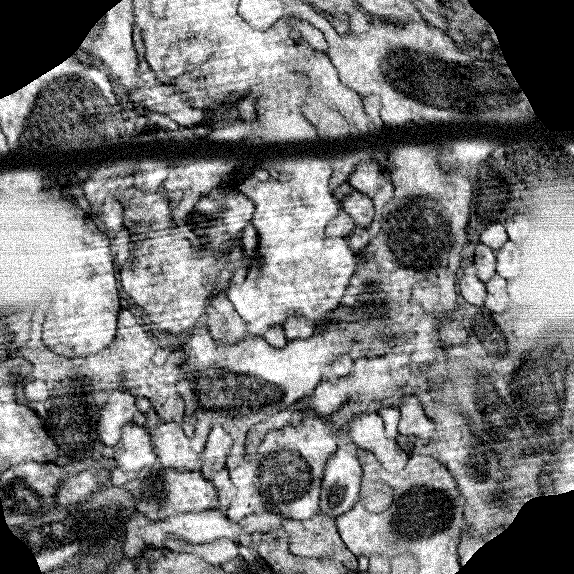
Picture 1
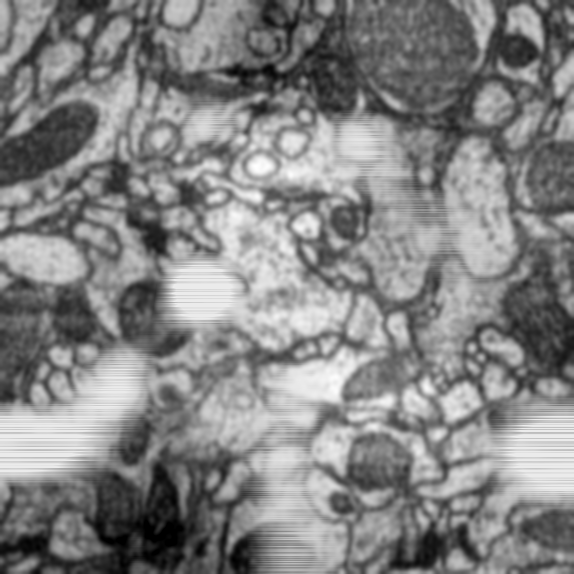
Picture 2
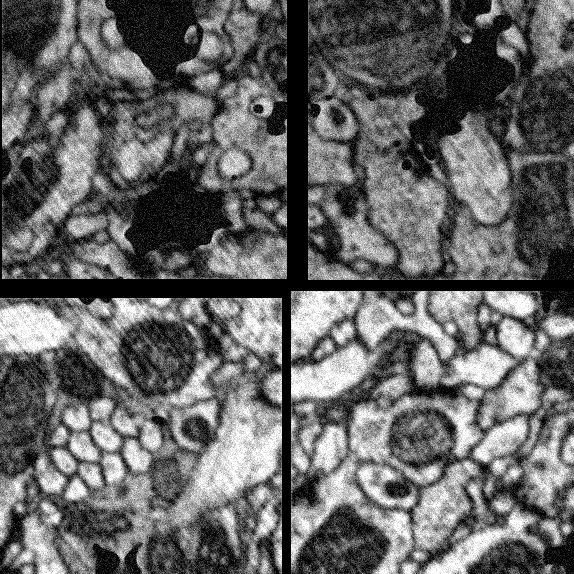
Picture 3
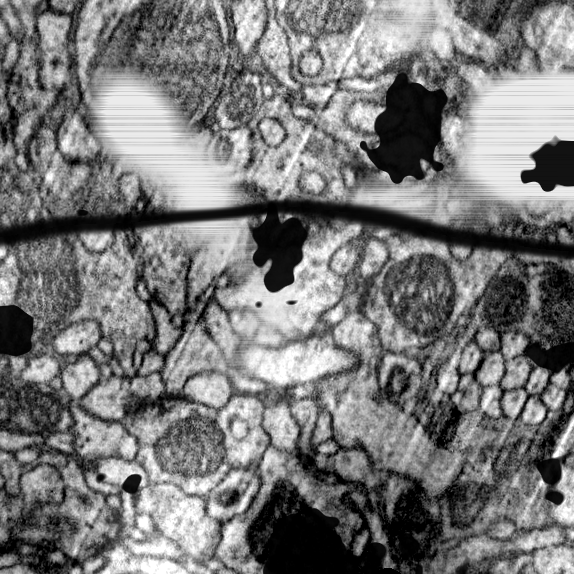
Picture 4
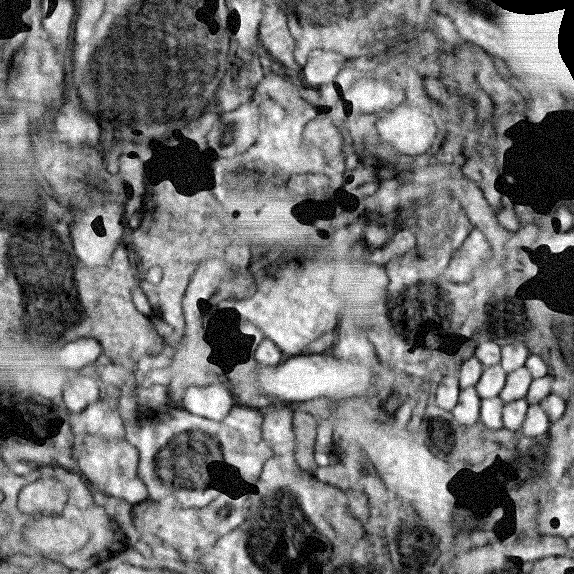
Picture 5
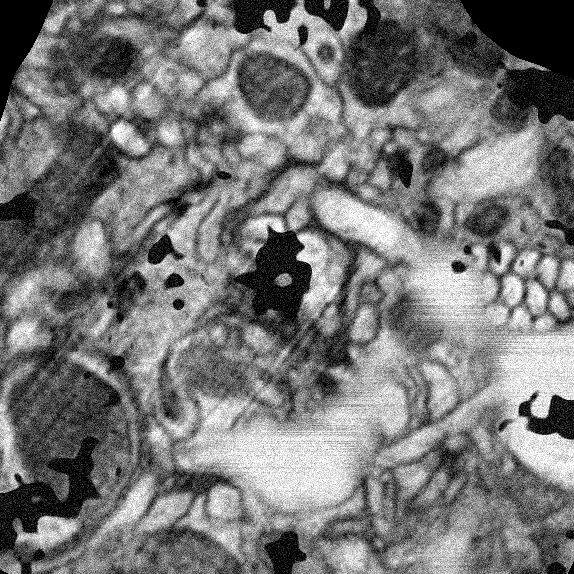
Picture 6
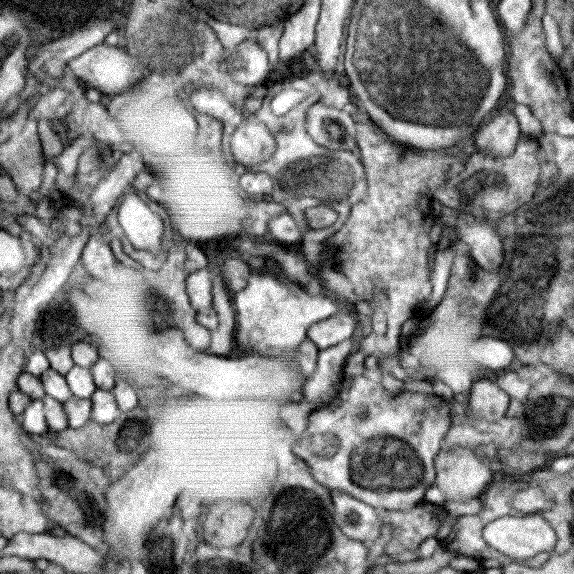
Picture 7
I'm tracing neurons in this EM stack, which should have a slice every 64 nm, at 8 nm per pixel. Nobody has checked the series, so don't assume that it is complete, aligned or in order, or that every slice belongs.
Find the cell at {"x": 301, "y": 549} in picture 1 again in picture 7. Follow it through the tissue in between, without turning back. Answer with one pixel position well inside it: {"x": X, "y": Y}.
{"x": 421, "y": 522}

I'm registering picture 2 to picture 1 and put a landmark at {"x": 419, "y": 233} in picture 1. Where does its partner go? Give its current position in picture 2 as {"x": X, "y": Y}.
{"x": 154, "y": 320}

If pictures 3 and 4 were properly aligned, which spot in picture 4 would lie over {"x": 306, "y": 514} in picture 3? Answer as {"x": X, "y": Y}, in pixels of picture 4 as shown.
{"x": 323, "y": 498}

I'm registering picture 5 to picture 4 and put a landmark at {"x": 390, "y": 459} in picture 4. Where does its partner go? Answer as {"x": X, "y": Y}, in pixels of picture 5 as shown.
{"x": 390, "y": 472}

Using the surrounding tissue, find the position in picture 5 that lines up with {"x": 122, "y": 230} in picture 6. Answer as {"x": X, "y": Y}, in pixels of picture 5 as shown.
{"x": 115, "y": 268}

